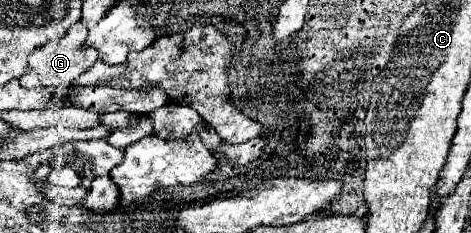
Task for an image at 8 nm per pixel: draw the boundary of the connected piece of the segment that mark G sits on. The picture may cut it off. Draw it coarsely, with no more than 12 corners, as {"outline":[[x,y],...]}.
{"outline":[[74,24],[36,48],[24,88],[70,86],[98,58]]}

